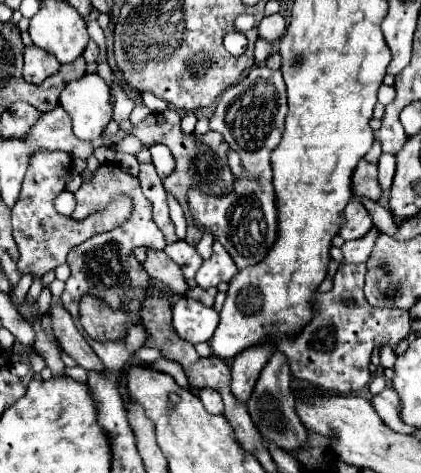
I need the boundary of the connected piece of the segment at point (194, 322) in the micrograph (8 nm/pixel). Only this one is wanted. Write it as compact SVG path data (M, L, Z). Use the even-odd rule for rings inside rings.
M180 298L172 306L172 326L186 342L206 342L212 338L218 326L218 312L192 298Z

